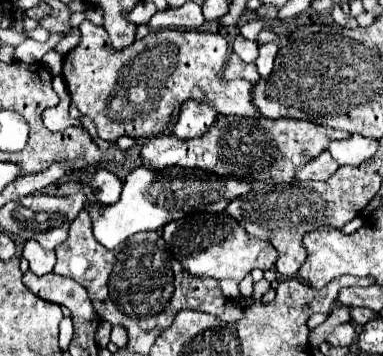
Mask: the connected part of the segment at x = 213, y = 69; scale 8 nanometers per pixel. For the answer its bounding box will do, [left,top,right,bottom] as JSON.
[62,19,262,143]

